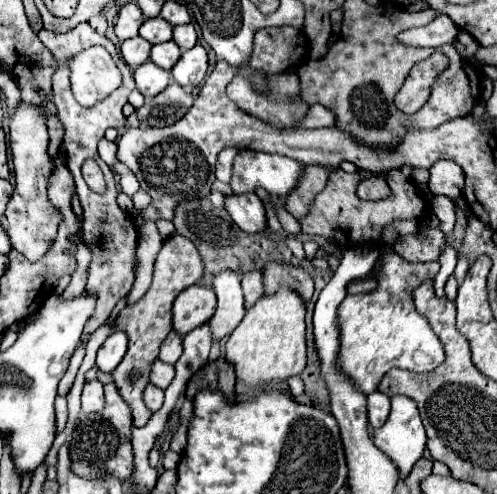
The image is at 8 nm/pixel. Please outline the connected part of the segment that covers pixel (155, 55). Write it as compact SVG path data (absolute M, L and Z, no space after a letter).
M162 42L162 44L156 44L156 46L152 46L152 54L150 54L150 60L156 64L156 66L160 66L160 68L164 68L164 70L170 70L176 62L178 62L178 58L180 58L180 48L176 46L176 42Z

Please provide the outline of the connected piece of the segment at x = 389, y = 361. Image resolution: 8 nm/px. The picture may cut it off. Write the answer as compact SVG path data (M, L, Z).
M392 251L384 258L384 268L378 274L378 288L372 294L348 294L338 306L338 370L348 376L348 380L362 390L362 394L372 394L382 376L390 368L404 368L412 372L432 372L444 362L444 346L440 338L432 332L428 320L420 316L412 304L412 288L422 284L424 278L436 276L440 270L438 262L412 264Z

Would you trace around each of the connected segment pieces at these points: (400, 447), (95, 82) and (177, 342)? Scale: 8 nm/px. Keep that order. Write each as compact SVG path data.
M398 394L390 400L390 416L384 426L374 430L374 444L394 460L404 476L408 476L414 462L422 458L426 448L426 432L412 398Z
M92 46L80 52L68 66L72 70L70 80L74 98L84 106L98 104L122 84L120 70L102 46Z
M170 332L160 346L160 360L166 364L176 364L182 356L182 336L176 332Z

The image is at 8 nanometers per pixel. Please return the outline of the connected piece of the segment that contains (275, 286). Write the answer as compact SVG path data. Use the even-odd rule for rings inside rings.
M280 262L266 264L264 286L266 286L266 294L276 294L280 288L290 288L296 294L300 294L306 304L310 302L314 292L314 282L306 270L294 268L290 264L280 264Z

